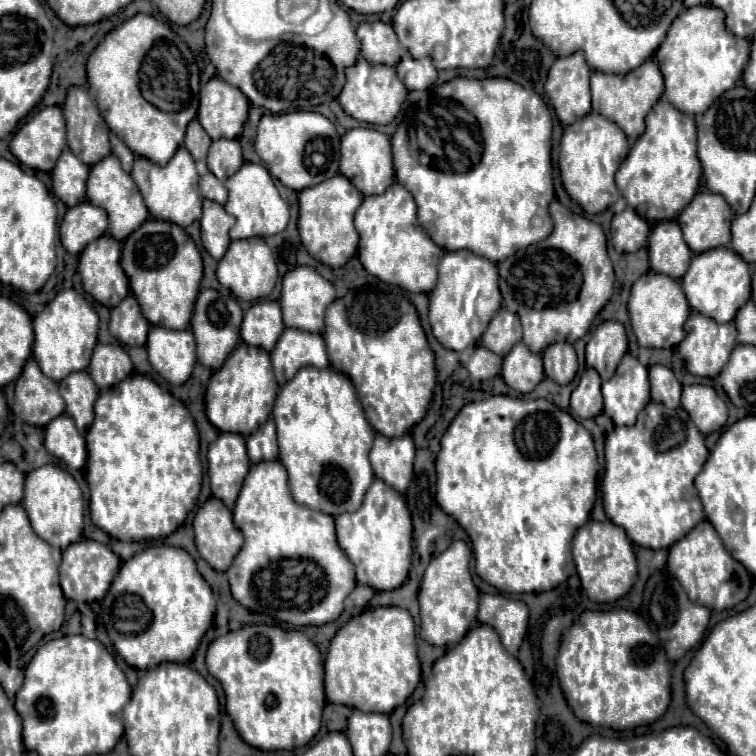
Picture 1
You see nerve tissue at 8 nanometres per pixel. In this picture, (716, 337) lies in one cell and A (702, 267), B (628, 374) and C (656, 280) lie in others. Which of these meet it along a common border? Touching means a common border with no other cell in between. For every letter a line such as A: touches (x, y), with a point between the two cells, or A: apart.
A: touches (711, 317)
B: apart
C: touches (684, 330)

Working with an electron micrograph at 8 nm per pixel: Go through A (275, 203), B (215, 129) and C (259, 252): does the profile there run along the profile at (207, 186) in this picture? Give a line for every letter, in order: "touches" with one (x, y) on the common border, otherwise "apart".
A: touches (227, 191)
B: apart
C: apart

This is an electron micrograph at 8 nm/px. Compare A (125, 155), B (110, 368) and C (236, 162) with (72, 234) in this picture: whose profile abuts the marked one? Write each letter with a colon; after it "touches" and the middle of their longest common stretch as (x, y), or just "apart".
A: apart
B: apart
C: apart

